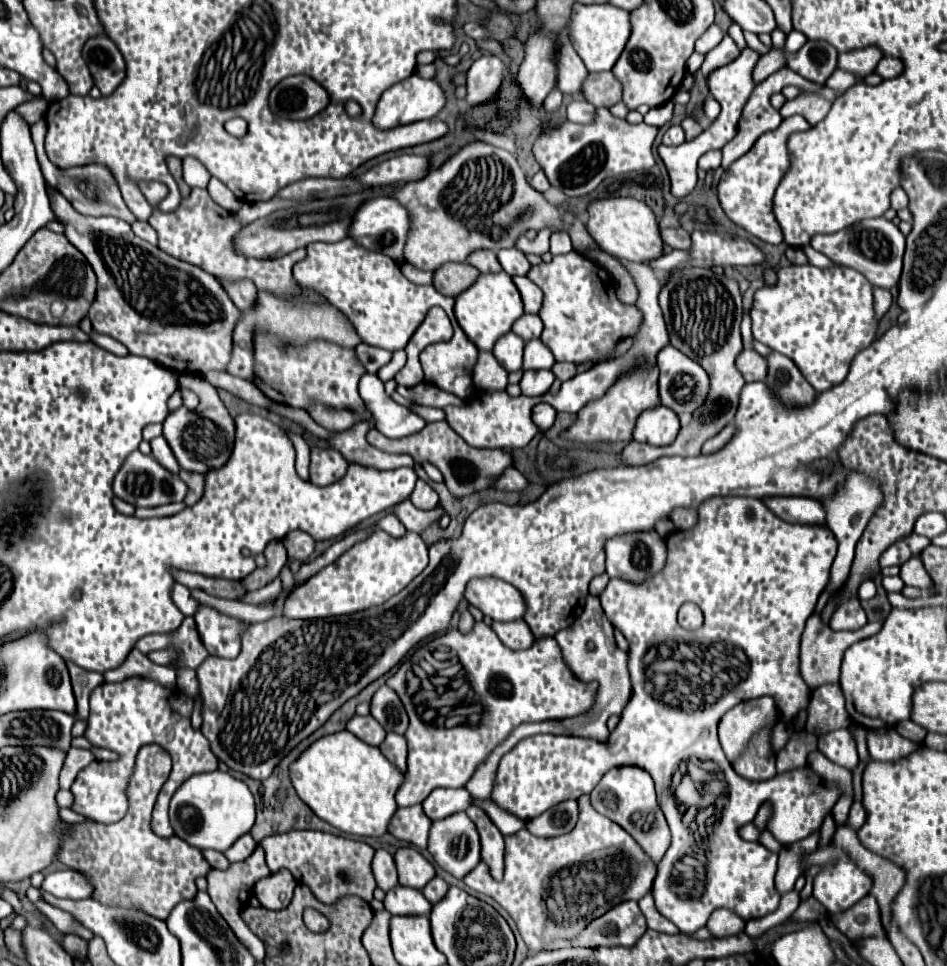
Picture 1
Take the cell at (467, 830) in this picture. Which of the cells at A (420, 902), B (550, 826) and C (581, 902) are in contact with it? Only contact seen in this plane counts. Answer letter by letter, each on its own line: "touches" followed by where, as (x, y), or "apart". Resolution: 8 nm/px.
A: apart
B: apart
C: touches (470, 871)

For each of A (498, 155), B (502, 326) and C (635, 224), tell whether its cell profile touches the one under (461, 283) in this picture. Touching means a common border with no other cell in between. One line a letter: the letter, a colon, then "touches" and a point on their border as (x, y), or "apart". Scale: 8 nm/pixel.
A: touches (448, 262)
B: touches (467, 287)
C: apart

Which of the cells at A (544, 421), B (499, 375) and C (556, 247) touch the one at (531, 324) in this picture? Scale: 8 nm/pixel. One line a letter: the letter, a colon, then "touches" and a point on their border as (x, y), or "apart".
A: apart
B: apart
C: apart

